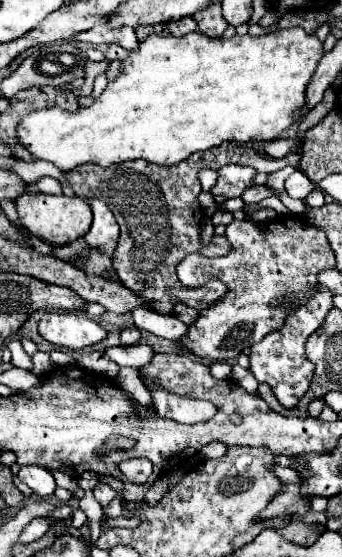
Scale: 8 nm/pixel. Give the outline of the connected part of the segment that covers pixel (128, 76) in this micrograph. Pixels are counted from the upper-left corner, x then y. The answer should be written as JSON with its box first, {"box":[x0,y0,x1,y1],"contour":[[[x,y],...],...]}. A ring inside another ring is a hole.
{"box":[17,28,325,172],"contour":[[[285,28],[285,30],[275,30],[275,32],[269,32],[263,36],[249,36],[249,34],[239,36],[239,34],[235,34],[231,38],[209,38],[209,36],[203,36],[201,32],[191,32],[185,36],[151,34],[147,40],[139,42],[137,52],[133,50],[129,54],[129,58],[123,60],[123,72],[119,74],[119,78],[109,82],[107,88],[103,90],[103,94],[89,108],[79,108],[77,112],[67,112],[61,108],[47,108],[47,110],[31,112],[27,118],[21,120],[21,124],[17,128],[17,136],[19,136],[19,142],[23,146],[27,146],[35,158],[49,160],[63,172],[69,172],[85,162],[95,162],[99,166],[111,166],[113,162],[125,162],[131,158],[145,158],[147,162],[171,166],[171,164],[179,164],[181,160],[189,158],[197,150],[209,150],[209,148],[219,146],[221,142],[229,142],[229,140],[235,140],[235,142],[269,142],[269,140],[275,140],[285,130],[289,130],[295,124],[297,112],[301,112],[305,108],[307,84],[309,84],[319,60],[323,58],[323,54],[325,54],[323,42],[315,34],[307,34],[303,28]]]}

